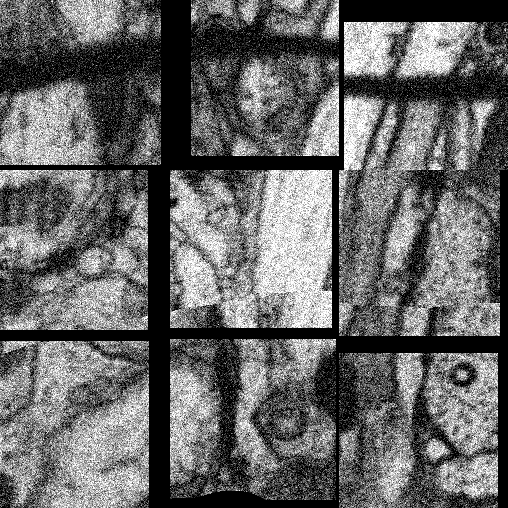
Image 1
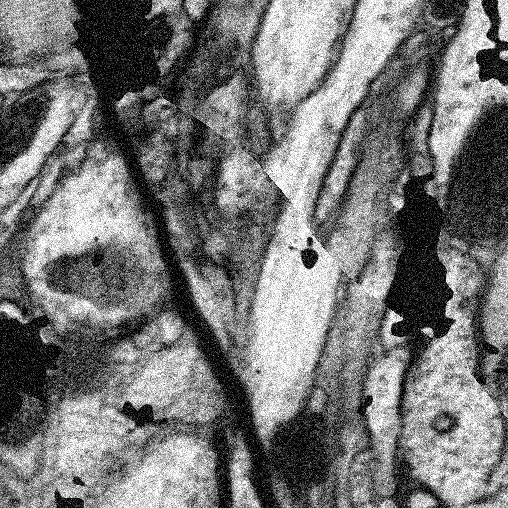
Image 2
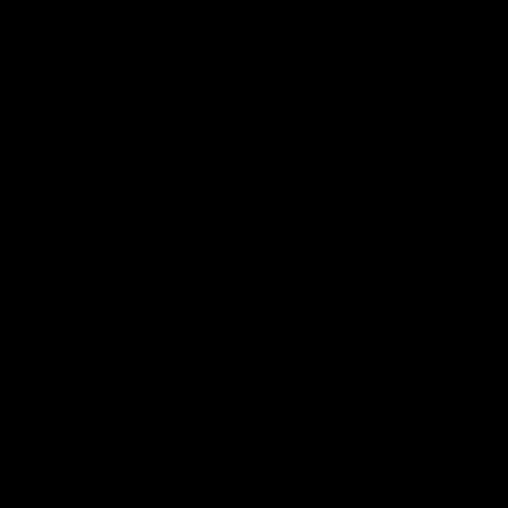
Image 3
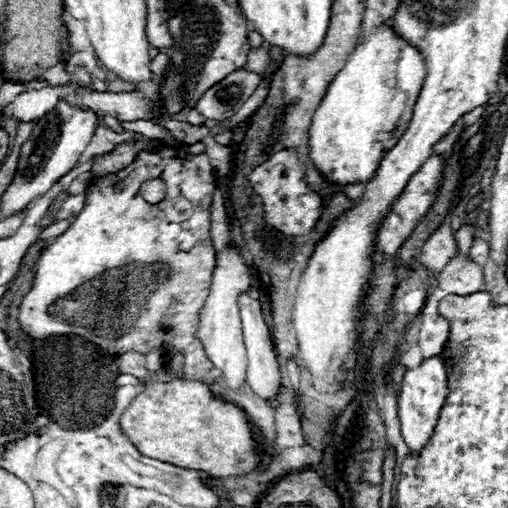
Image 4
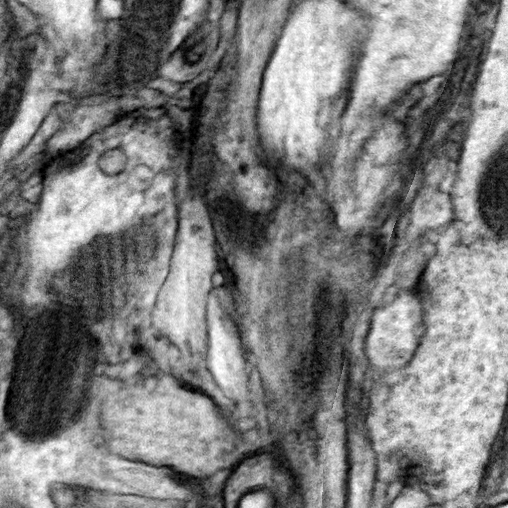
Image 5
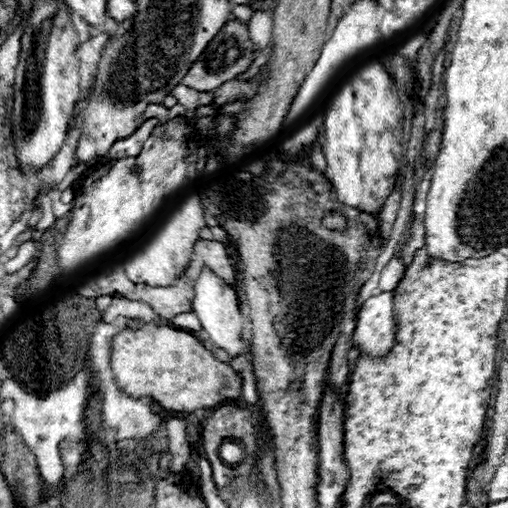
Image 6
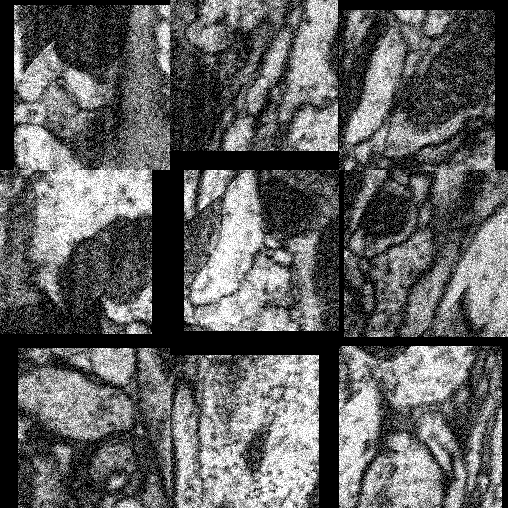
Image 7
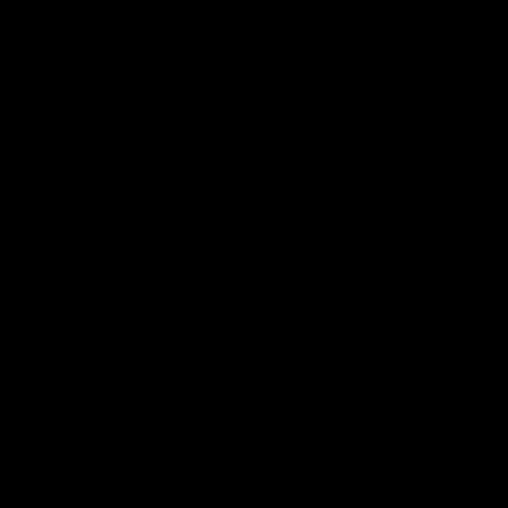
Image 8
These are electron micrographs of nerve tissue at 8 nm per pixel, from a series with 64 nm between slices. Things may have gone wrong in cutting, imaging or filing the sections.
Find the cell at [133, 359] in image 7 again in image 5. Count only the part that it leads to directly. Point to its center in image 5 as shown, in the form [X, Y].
[226, 362]

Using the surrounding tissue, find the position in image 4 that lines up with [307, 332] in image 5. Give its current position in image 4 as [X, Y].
[347, 339]

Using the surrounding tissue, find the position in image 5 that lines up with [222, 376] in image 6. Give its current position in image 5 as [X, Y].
[238, 433]

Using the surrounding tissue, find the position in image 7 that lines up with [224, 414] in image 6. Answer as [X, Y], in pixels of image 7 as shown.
[113, 443]

